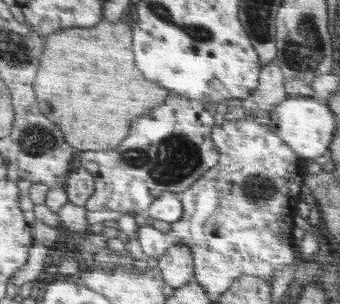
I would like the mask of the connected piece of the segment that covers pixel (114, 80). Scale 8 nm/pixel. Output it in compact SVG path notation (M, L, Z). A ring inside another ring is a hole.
M102 21L100 27L64 29L60 33L56 31L52 37L48 35L46 39L48 47L44 47L40 79L36 79L36 99L40 99L40 111L44 111L44 115L48 115L60 131L64 131L64 139L81 152L118 147L128 135L134 117L148 113L170 97L168 89L158 89L156 83L144 81L140 71L134 67L132 33L126 23ZM58 37L62 45L62 59L58 59ZM140 89L144 89L144 107L138 107L142 101Z

